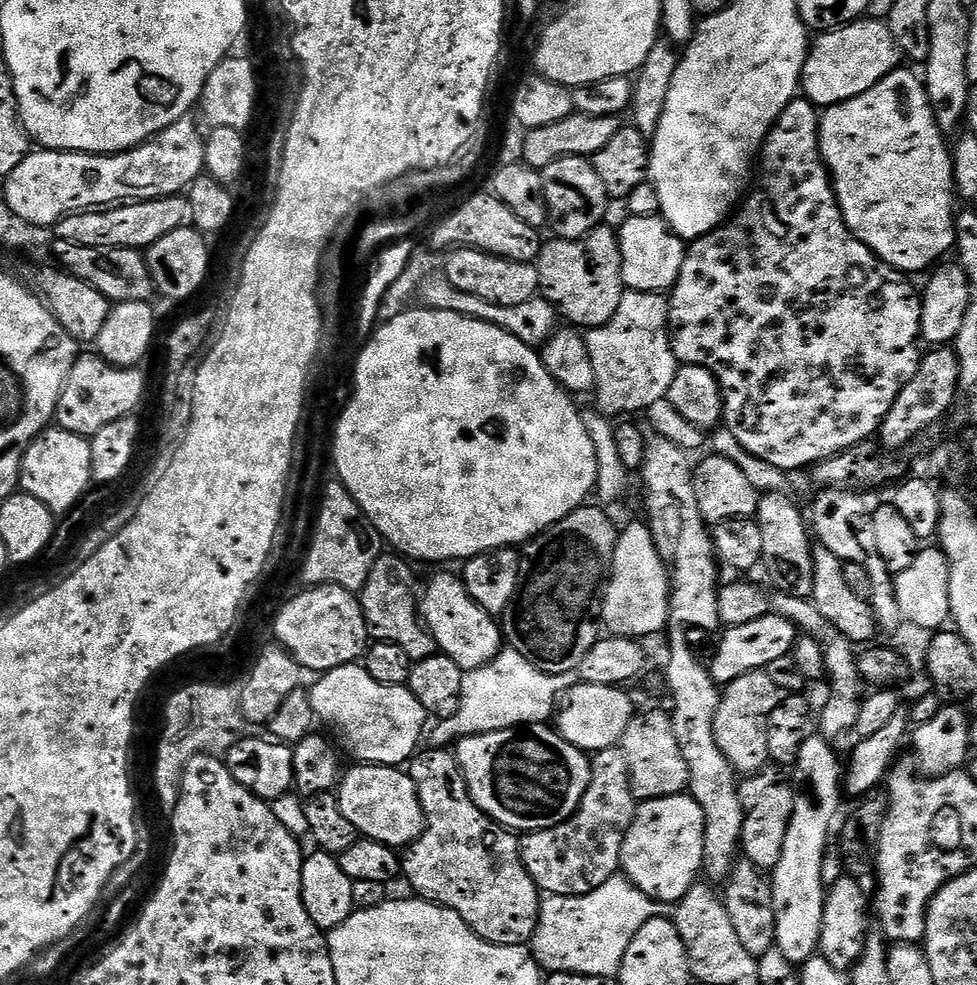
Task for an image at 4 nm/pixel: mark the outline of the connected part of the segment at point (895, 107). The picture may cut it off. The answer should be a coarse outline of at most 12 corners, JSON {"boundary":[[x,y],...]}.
{"boundary":[[901,66],[823,109],[846,226],[899,272],[956,246],[950,144]]}

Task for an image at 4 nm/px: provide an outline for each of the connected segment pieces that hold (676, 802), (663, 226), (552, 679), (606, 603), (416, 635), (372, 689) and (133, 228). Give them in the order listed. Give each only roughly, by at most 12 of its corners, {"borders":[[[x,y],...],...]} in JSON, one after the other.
{"borders":[[[690,794],[643,801],[620,866],[675,905],[701,879],[704,815]],[[664,217],[619,225],[625,289],[667,293],[685,241]],[[501,647],[465,672],[431,747],[553,719],[576,672],[538,670]],[[647,523],[619,533],[602,592],[611,635],[668,627],[668,569]],[[381,554],[358,595],[369,637],[415,662],[438,649],[415,568]],[[359,663],[310,688],[317,721],[361,765],[404,766],[430,717]],[[183,195],[75,212],[74,246],[147,250],[189,219]]]}

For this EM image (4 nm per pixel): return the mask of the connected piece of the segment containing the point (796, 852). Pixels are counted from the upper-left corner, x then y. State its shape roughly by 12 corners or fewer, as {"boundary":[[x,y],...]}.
{"boundary":[[809,734],[790,772],[794,814],[771,869],[776,948],[817,955],[822,858],[842,760]]}

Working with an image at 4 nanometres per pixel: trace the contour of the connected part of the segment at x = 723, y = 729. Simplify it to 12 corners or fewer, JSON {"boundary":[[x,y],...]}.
{"boundary":[[764,670],[723,689],[718,750],[737,773],[769,763],[768,716],[780,688]]}

